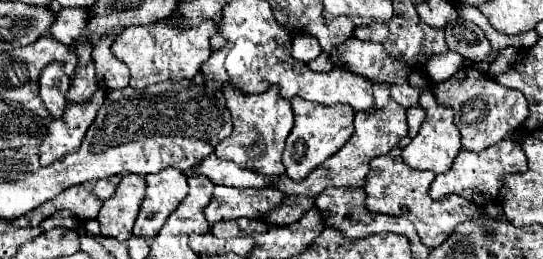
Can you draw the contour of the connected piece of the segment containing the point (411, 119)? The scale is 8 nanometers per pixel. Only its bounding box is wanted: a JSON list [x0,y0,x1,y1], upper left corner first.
[407,106,425,137]

